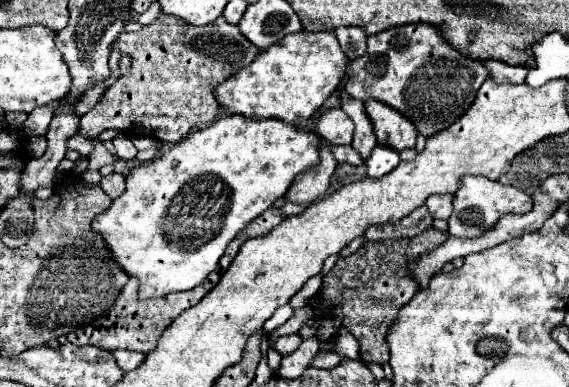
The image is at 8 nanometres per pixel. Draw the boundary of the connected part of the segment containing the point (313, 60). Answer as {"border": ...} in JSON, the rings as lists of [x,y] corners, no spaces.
{"border":[[[298,32],[262,50],[254,62],[216,88],[216,98],[230,114],[248,118],[280,118],[302,126],[340,86],[348,58],[340,50],[334,32]]]}

